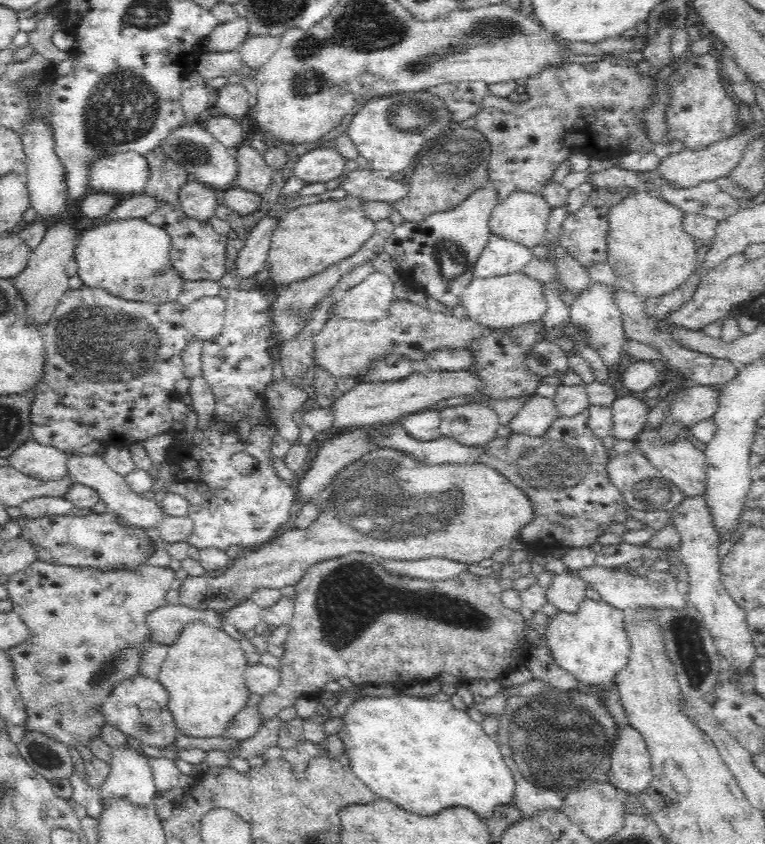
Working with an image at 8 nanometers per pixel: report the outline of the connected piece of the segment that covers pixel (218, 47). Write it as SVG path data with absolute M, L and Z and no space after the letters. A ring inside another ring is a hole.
M247 16L234 21L219 23L209 38L210 53L232 52L249 38L250 25Z

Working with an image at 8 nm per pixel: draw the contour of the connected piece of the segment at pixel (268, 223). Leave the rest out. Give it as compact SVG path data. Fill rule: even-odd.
M266 215L251 230L246 239L245 246L240 250L236 259L236 276L238 279L247 279L267 267L266 260L270 253L270 240L276 224L280 222L281 216Z

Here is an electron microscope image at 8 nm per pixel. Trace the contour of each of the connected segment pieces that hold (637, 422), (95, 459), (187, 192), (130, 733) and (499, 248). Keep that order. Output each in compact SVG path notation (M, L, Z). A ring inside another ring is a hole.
M634 396L618 397L611 406L612 436L617 440L632 440L644 429L650 408L648 403Z
M70 454L67 466L69 476L74 483L78 482L94 488L98 492L102 503L106 504L107 512L116 513L128 524L134 527L142 527L142 529L156 529L167 518L160 503L144 499L144 497L140 497L140 494L133 492L127 486L125 478L108 467L102 456Z
M192 178L180 188L178 198L180 210L191 219L206 223L215 216L219 203L221 203L221 193L206 183Z
M144 675L124 679L100 706L108 725L118 728L126 737L132 737L142 746L166 748L176 742L179 731L176 721L168 709L168 691L158 679L152 680Z
M491 234L484 251L474 265L472 275L476 278L492 278L521 272L532 258L530 248L514 240Z

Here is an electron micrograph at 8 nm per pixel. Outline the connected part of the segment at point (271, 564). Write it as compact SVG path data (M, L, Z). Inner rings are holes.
M376 449L370 453L362 456L357 462L350 464L350 467L343 468L343 470L332 480L329 488L325 490L325 496L328 492L332 492L330 496L334 496L334 500L330 500L330 504L326 502L326 507L320 512L320 516L312 522L307 529L301 530L300 528L289 529L274 536L267 543L261 544L256 548L242 551L238 557L230 563L225 570L220 573L206 573L201 576L189 576L185 578L182 586L179 589L180 599L179 603L183 606L190 608L197 608L198 610L214 610L219 614L223 614L226 610L238 607L240 604L246 603L252 599L252 596L262 588L272 588L281 590L281 588L298 585L302 581L304 572L308 570L313 563L322 562L322 560L334 560L340 556L346 556L352 552L365 552L366 554L378 557L383 560L424 560L431 559L434 556L444 556L444 558L458 561L461 563L479 563L484 558L493 558L494 552L498 552L502 546L511 544L520 532L534 521L535 509L530 503L529 497L520 489L517 488L506 476L503 476L498 470L487 466L482 463L475 464L451 464L443 463L438 465L426 465L422 461L416 461L414 457L406 455L400 450L390 449Z

